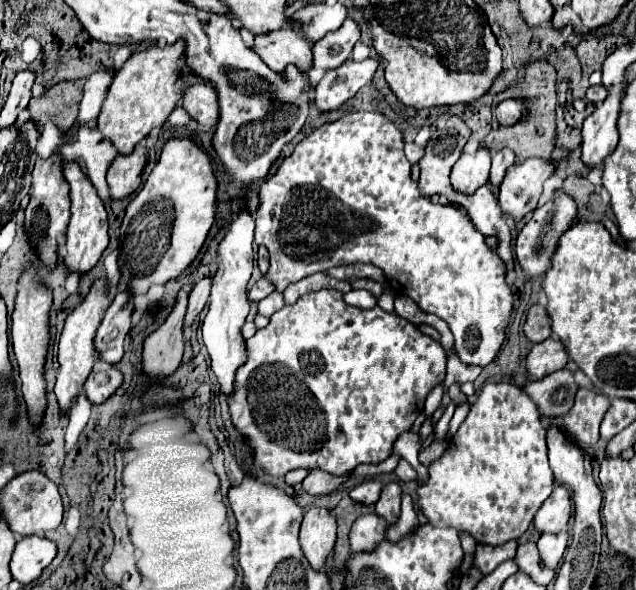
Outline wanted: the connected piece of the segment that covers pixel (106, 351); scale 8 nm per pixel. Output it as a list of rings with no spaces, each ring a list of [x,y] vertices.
[[[124,289],[114,297],[112,305],[108,307],[102,319],[102,325],[98,327],[96,349],[98,349],[100,361],[106,361],[112,365],[122,359],[124,339],[132,327],[130,323],[132,311],[134,311],[134,297]]]

